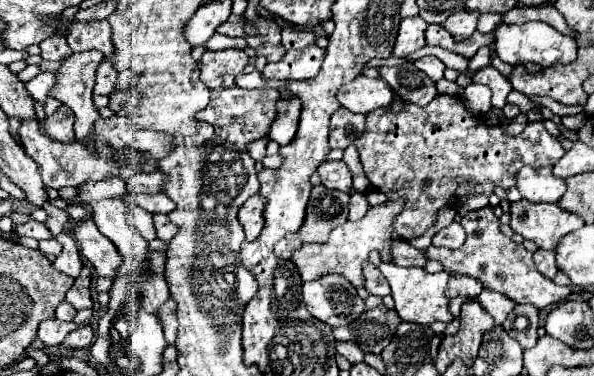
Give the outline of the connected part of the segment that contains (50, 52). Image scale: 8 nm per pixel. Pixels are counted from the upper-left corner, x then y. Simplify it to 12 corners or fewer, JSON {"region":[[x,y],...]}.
{"region":[[60,32],[40,42],[44,60],[70,56],[66,38]]}

